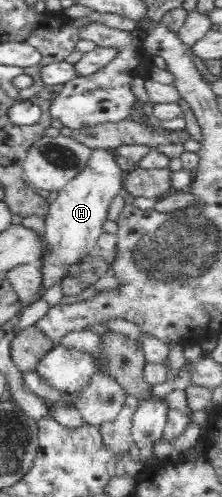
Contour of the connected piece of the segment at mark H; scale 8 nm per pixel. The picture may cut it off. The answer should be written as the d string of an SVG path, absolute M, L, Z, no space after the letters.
M117 148L92 150L85 171L70 181L62 192L58 192L58 198L50 203L44 217L48 256L38 262L43 275L42 296L54 283L69 276L66 267L80 263L96 247L100 235L104 233L102 225L108 220L110 205L123 188L125 173L117 164L118 154Z

